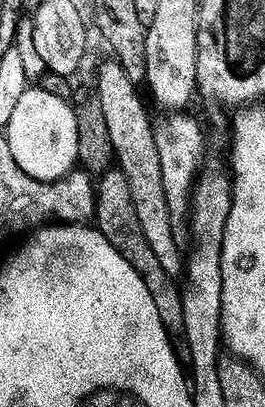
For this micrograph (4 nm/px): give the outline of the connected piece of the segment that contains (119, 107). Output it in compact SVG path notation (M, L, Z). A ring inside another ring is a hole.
M108 58L98 68L94 89L99 96L102 112L105 113L106 128L109 129L110 144L117 166L129 185L130 198L134 203L138 224L149 241L158 264L172 277L179 277L184 270L184 254L177 238L172 234L166 192L163 191L162 173L158 148L154 140L154 124L140 98L137 85L126 76L116 59Z

